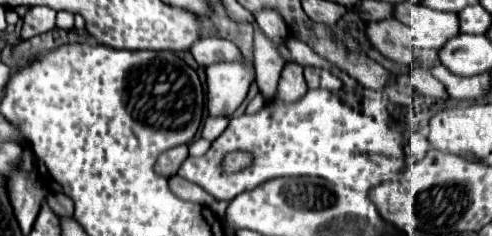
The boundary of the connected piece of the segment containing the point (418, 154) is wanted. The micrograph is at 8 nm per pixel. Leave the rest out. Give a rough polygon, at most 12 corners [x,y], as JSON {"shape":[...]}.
{"shape":[[411,132],[407,154],[421,160],[429,150],[425,136]]}

